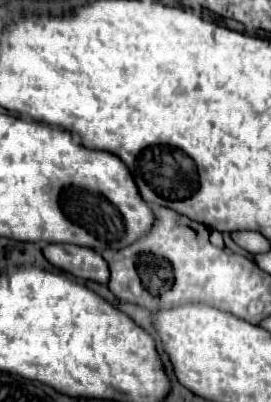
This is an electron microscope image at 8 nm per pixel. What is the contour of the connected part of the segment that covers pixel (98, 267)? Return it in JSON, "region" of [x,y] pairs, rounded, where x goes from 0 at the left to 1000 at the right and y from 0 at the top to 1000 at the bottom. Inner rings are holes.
{"region":[[[177,607],[162,612],[162,637],[192,662],[280,692],[399,706],[399,657],[362,627],[332,617],[273,607]]]}

